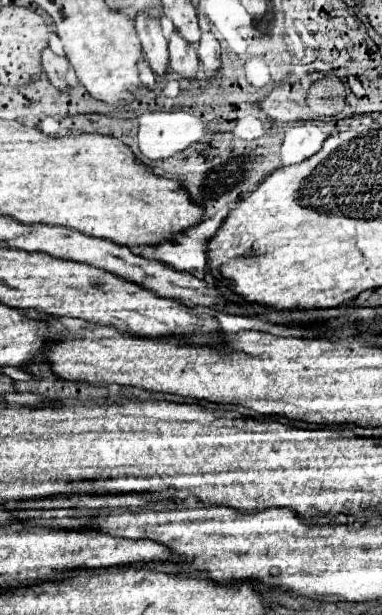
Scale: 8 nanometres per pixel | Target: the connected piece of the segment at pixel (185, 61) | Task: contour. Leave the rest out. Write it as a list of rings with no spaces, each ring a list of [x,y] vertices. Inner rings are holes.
[[[178,29],[170,35],[170,69],[180,73],[184,79],[196,79],[198,77],[198,53],[196,45],[188,43]]]

